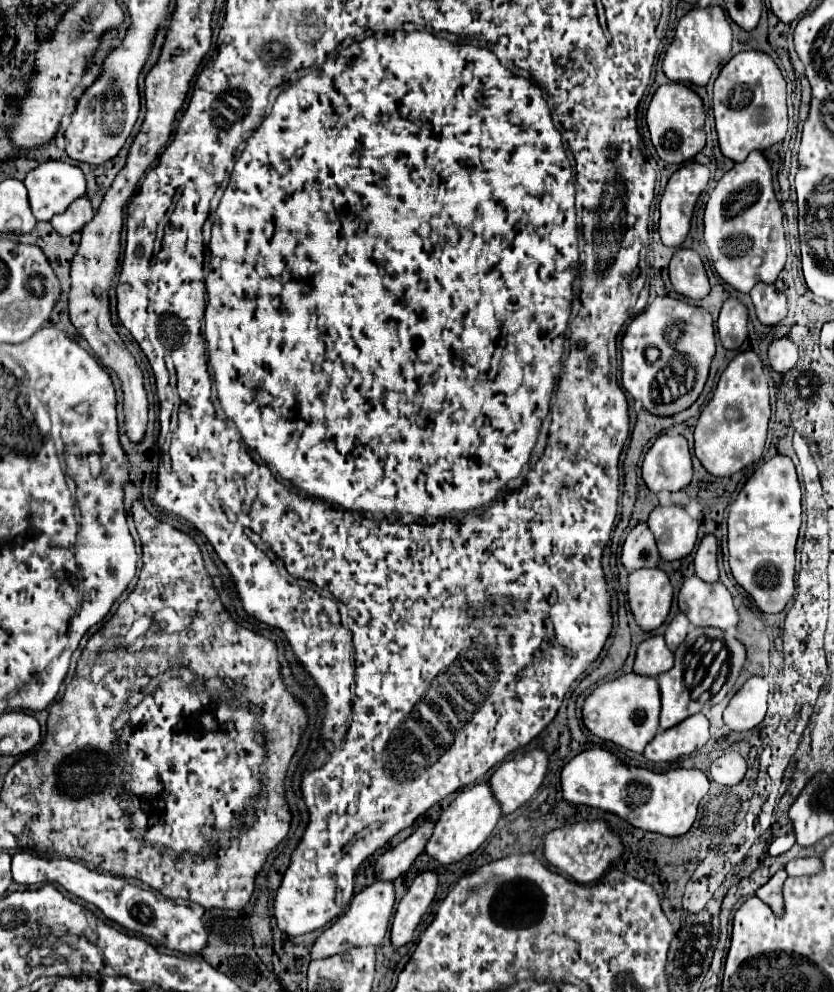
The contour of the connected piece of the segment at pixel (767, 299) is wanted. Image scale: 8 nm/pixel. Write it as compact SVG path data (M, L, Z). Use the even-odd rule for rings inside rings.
M757 283L751 289L751 299L757 311L757 319L767 325L767 327L775 327L779 325L785 315L787 315L787 297L775 287L775 285L767 285L767 283Z

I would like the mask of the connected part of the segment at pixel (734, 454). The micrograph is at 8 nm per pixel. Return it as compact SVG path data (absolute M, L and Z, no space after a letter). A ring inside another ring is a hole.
M743 351L721 373L713 399L707 403L707 407L699 415L697 427L693 431L695 457L715 477L729 477L729 475L741 471L743 467L757 463L763 455L769 415L771 415L769 385L767 385L765 373L763 373L763 365L753 351ZM729 407L739 409L739 413L743 417L737 421L727 421L725 411Z

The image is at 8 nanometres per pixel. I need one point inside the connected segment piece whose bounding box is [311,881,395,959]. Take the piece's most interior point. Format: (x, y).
(365, 923)

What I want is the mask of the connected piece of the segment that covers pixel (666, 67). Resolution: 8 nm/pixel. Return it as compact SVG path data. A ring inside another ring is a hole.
M721 7L707 9L691 9L685 17L681 17L675 39L669 45L663 59L663 73L673 83L693 83L705 87L711 79L713 71L723 65L731 55L731 25Z

